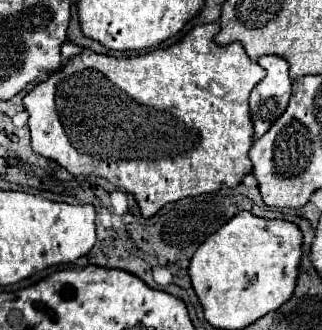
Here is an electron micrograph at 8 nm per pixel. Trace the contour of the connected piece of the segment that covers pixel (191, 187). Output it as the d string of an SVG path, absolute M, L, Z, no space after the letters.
M199 24L199 26L191 28L179 44L173 44L171 48L165 48L165 50L153 50L149 54L133 56L133 58L113 58L113 56L97 54L91 48L83 48L81 54L67 60L59 70L49 74L49 78L45 82L39 82L23 98L23 106L29 114L27 126L31 130L33 152L41 154L49 160L55 160L59 166L63 166L73 176L99 176L99 178L109 180L119 190L133 194L141 208L141 214L145 218L157 214L169 202L175 202L175 200L181 200L187 196L209 194L209 192L221 190L225 186L229 186L229 188L237 186L243 180L243 176L249 174L253 168L251 160L249 160L249 148L253 144L253 130L251 130L251 120L249 120L249 92L257 82L261 82L265 78L265 70L245 54L245 48L239 42L233 42L229 46L217 46L213 42L217 32L219 32L219 24Z

